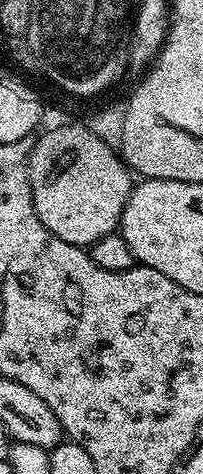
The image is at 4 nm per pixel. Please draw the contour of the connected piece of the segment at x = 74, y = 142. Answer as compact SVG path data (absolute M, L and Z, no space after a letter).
M67 125L54 127L47 135L41 135L42 134L39 134L37 136L34 145L37 154L34 155L34 163L30 167L30 180L32 181L32 201L34 202L34 208L42 224L44 224L53 235L60 237L60 241L71 243L83 249L89 248L90 244L96 241L100 241L100 237L115 234L115 232L119 230L122 222L122 214L124 213L126 202L132 190L132 182L130 183L130 178L132 178L131 172L128 170L125 162L120 158L119 152L109 147L108 144L105 144L100 137L86 134L86 131L75 130Z

